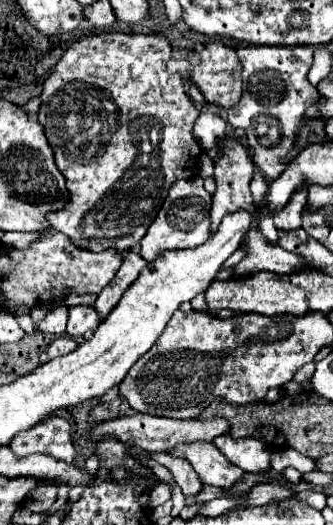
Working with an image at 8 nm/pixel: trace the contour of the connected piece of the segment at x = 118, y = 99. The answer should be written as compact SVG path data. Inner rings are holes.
M125 33L87 35L87 37L81 37L79 41L71 43L71 47L63 53L61 61L57 63L55 71L43 83L41 109L39 109L37 117L39 117L39 123L45 129L49 145L51 145L55 157L57 157L55 159L57 167L65 175L67 189L71 193L71 201L67 203L67 207L61 209L61 211L49 213L47 219L49 219L49 223L51 223L51 227L55 231L61 231L63 235L67 235L77 247L91 249L91 251L103 251L103 249L109 249L109 247L117 249L117 251L133 249L143 239L143 235L147 233L147 227L153 223L159 207L163 205L163 199L167 197L169 185L179 181L179 179L189 179L189 177L197 175L197 165L199 165L199 157L201 157L201 145L193 137L193 125L195 125L197 117L201 115L201 109L185 93L181 75L179 73L171 73L167 69L167 61L171 59L171 51L173 51L171 41L165 35L125 35Z

